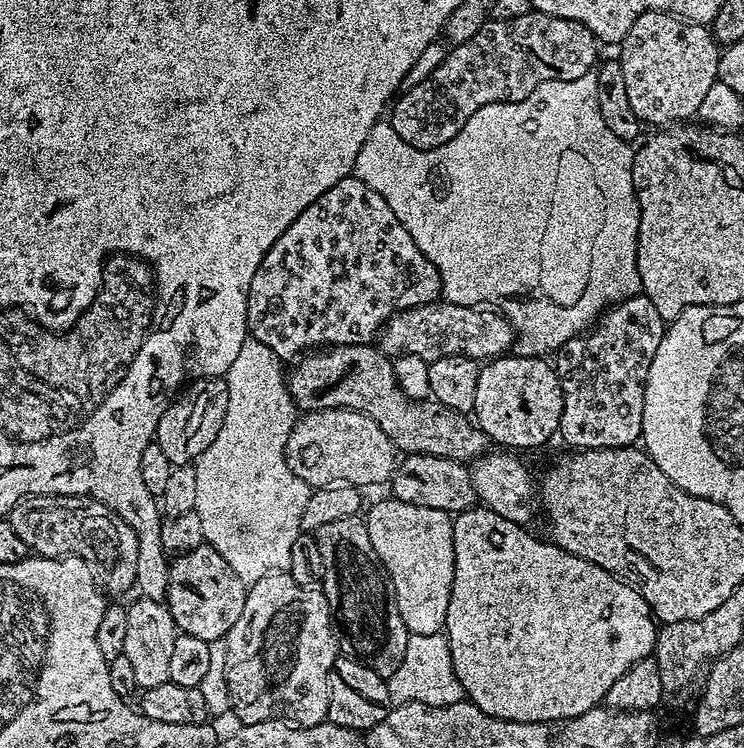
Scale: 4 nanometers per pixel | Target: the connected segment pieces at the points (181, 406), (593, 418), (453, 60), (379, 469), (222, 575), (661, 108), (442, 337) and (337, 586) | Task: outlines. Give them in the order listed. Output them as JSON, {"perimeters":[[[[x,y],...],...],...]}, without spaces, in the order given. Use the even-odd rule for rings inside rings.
{"perimeters":[[[[205,378],[191,381],[169,403],[162,418],[158,418],[154,443],[162,446],[166,458],[170,458],[174,466],[191,465],[206,450],[206,446],[210,446],[210,442],[218,438],[218,430],[222,430],[222,422],[226,418],[227,397],[227,379]]],[[[631,296],[629,300],[613,304],[591,330],[582,336],[570,338],[570,342],[566,342],[555,353],[554,367],[564,395],[558,436],[568,443],[569,449],[630,448],[641,439],[644,387],[650,362],[662,342],[665,327],[662,314],[658,314],[648,296]]],[[[535,10],[522,14],[522,18],[510,18],[509,20],[489,18],[482,26],[482,30],[478,30],[478,34],[474,34],[474,38],[468,40],[467,46],[459,49],[460,56],[449,55],[448,59],[436,67],[434,81],[436,80],[437,84],[436,96],[440,100],[424,100],[420,105],[410,105],[409,114],[416,116],[416,120],[420,124],[397,123],[398,138],[402,138],[415,148],[442,146],[458,131],[457,125],[455,123],[452,125],[448,121],[448,116],[456,115],[457,121],[463,122],[487,104],[501,102],[517,104],[518,101],[527,98],[540,84],[545,84],[547,80],[582,78],[582,74],[593,71],[597,67],[596,47],[598,47],[596,36],[590,30],[586,30],[586,26],[582,26],[582,22],[554,18],[550,14],[542,14]],[[476,48],[488,48],[488,53],[485,56],[480,56],[480,52]]],[[[327,408],[301,415],[286,442],[284,457],[290,470],[313,490],[341,482],[353,486],[387,485],[398,463],[398,453],[378,422],[349,408]]],[[[207,542],[189,552],[179,553],[169,563],[166,603],[180,632],[194,634],[194,638],[209,642],[223,641],[234,622],[238,622],[247,597],[246,585],[234,574],[218,550]]],[[[647,12],[638,17],[634,26],[626,30],[626,38],[618,45],[618,59],[626,81],[626,94],[634,114],[645,125],[671,126],[677,122],[688,122],[699,113],[702,98],[710,86],[718,83],[718,62],[722,51],[716,37],[703,24],[673,16],[670,12]]],[[[447,302],[396,313],[384,323],[378,337],[380,351],[389,358],[414,355],[429,362],[451,356],[465,356],[477,362],[487,362],[505,355],[513,344],[513,330],[508,319],[499,311],[487,306],[467,308]]],[[[359,515],[338,518],[338,522],[317,528],[314,535],[322,554],[322,591],[328,599],[333,621],[357,657],[366,658],[368,667],[379,676],[390,677],[405,657],[410,633],[402,622],[402,614],[398,614],[388,572],[378,554],[374,554],[367,523]]]]}

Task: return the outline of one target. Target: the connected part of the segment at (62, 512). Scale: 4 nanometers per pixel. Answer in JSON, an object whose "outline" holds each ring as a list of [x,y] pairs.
{"outline":[[[27,496],[9,510],[6,519],[10,522],[10,526],[14,526],[18,538],[22,538],[22,542],[26,542],[29,553],[57,558],[81,556],[92,569],[105,593],[124,592],[135,585],[140,543],[129,524],[125,520],[120,520],[118,514],[114,514],[114,510],[110,510],[102,502],[89,496]]]}

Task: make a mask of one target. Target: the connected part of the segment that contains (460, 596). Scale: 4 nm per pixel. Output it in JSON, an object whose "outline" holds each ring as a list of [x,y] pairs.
{"outline":[[[473,506],[465,512],[455,513],[452,521],[454,534],[454,582],[450,590],[450,606],[446,610],[444,632],[448,639],[450,658],[454,672],[464,691],[465,697],[472,701],[478,710],[490,714],[494,718],[513,720],[514,722],[563,722],[573,720],[578,714],[586,714],[586,710],[597,707],[603,701],[604,695],[642,658],[653,655],[656,647],[657,621],[652,615],[652,608],[642,598],[637,588],[619,580],[614,574],[602,570],[602,566],[594,566],[594,562],[586,562],[558,545],[539,540],[528,533],[529,529],[523,524],[515,524],[502,514],[494,514],[494,510],[483,506]]]}

